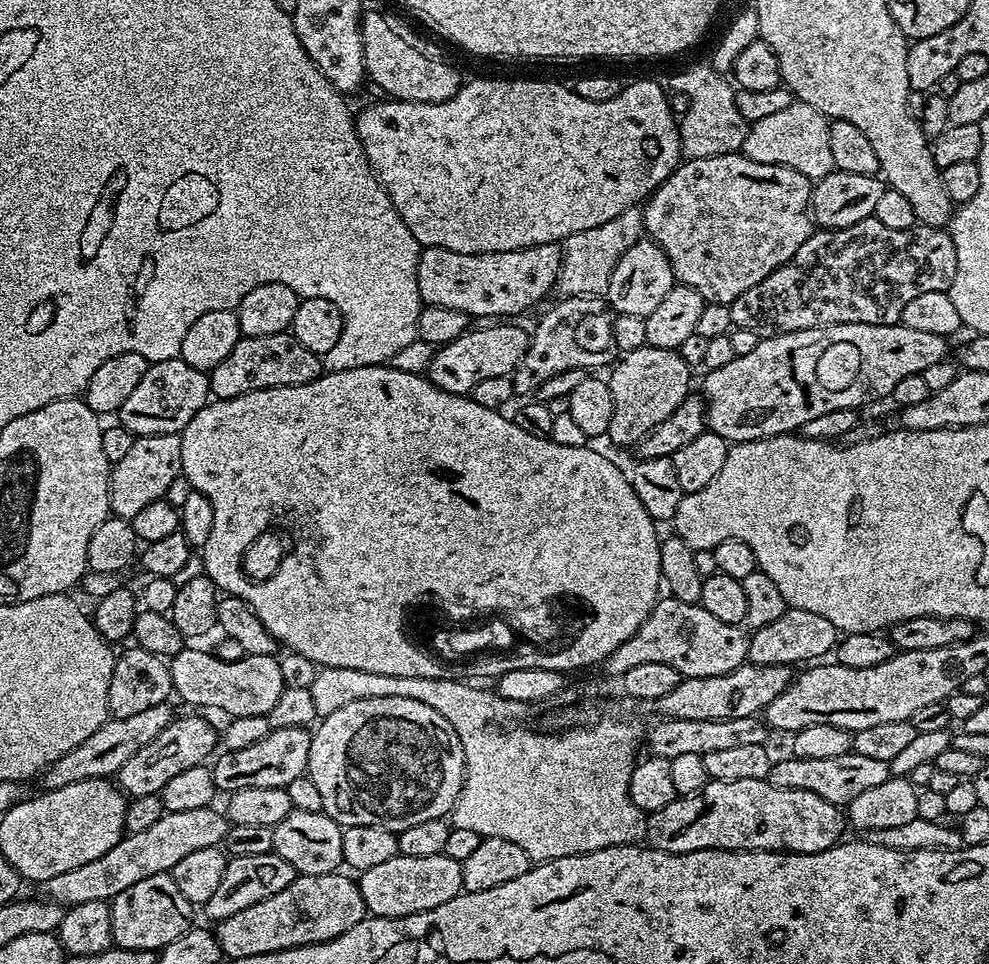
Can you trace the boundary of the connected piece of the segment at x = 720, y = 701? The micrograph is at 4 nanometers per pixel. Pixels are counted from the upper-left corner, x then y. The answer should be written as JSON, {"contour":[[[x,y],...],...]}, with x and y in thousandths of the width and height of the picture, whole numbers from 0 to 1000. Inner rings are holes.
{"contour":[[[755,687],[747,689],[742,695],[725,701],[689,704],[688,711],[677,720],[665,724],[661,728],[671,745],[686,747],[700,745],[702,747],[733,747],[734,745],[767,744],[774,734],[795,716],[795,712],[803,704],[803,697],[796,689],[791,691],[766,691]]]}

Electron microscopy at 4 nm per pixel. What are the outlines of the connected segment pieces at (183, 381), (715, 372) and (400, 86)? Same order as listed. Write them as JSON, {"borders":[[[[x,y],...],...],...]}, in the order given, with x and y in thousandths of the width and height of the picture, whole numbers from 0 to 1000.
{"borders":[[[[181,371],[151,378],[144,396],[140,396],[140,400],[132,407],[131,413],[127,413],[127,417],[123,417],[119,428],[120,440],[127,446],[131,446],[137,453],[185,448],[187,442],[192,438],[192,434],[196,434],[196,429],[200,429],[200,425],[204,425],[206,420],[211,418],[210,391],[211,387],[196,384],[196,380],[192,380],[187,373]]],[[[837,336],[833,340],[816,340],[806,344],[787,344],[783,349],[774,349],[758,363],[758,367],[743,369],[734,380],[717,382],[711,388],[712,422],[714,424],[714,440],[719,447],[725,448],[731,456],[740,461],[749,461],[759,456],[774,456],[780,452],[792,452],[810,446],[815,438],[822,437],[823,434],[830,433],[841,425],[851,425],[852,423],[873,424],[873,419],[878,419],[881,415],[890,415],[901,412],[904,400],[908,400],[911,392],[920,392],[921,389],[934,387],[936,380],[944,380],[944,376],[956,372],[960,368],[960,354],[948,346],[936,346],[932,342],[920,342],[915,336]]],[[[369,11],[364,19],[368,73],[373,84],[377,83],[388,94],[389,101],[418,106],[451,106],[463,98],[467,80],[457,66],[432,58],[421,46],[416,46],[384,12]]]]}

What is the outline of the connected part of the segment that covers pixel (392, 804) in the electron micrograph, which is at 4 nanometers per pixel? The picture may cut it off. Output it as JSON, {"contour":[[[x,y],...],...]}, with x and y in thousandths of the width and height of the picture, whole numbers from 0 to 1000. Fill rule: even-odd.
{"contour":[[[366,724],[319,752],[309,803],[326,823],[327,842],[338,853],[348,859],[386,857],[402,865],[411,857],[456,843],[469,814],[469,779],[459,753],[439,732],[419,724]]]}

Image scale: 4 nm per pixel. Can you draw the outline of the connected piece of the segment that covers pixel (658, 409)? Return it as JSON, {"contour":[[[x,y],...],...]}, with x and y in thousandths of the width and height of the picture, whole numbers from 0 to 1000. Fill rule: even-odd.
{"contour":[[[654,359],[630,366],[618,379],[619,390],[614,391],[617,409],[621,409],[621,434],[617,434],[614,455],[623,461],[642,463],[665,438],[673,438],[681,425],[698,410],[698,383],[687,364],[678,365]]]}

